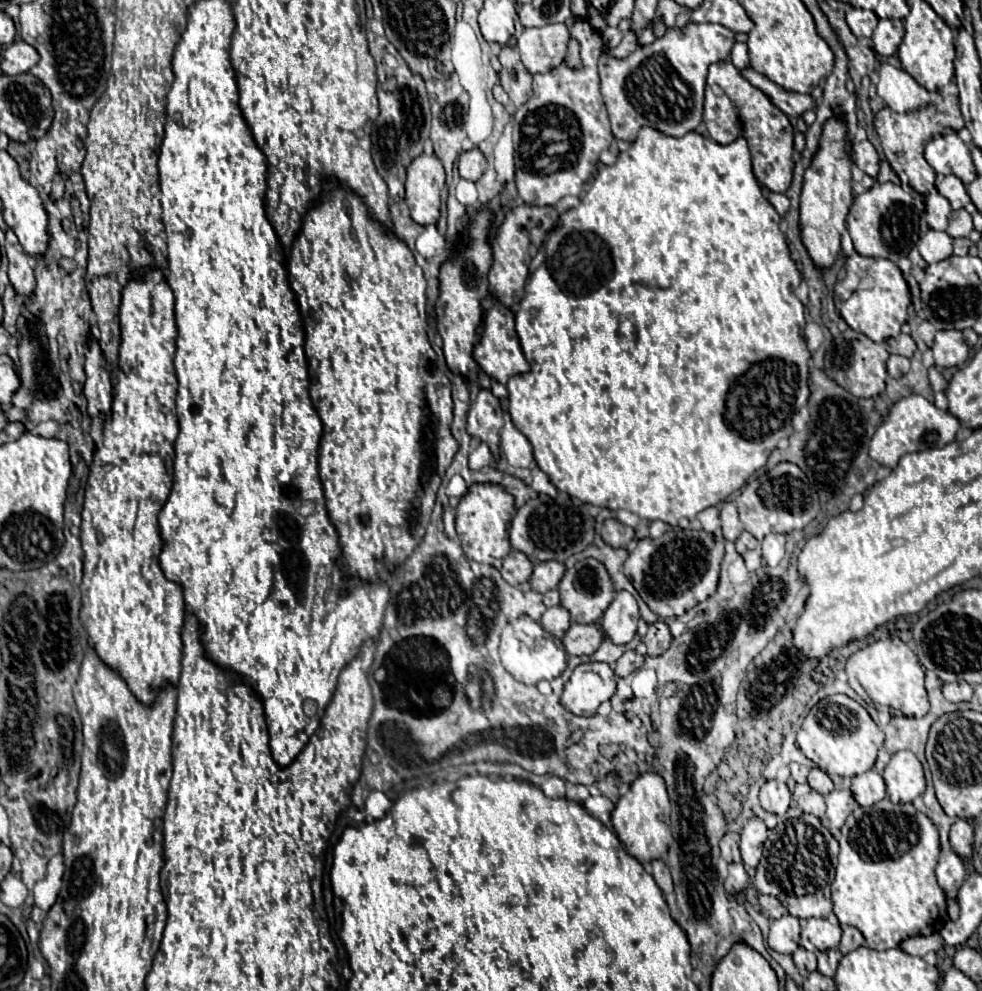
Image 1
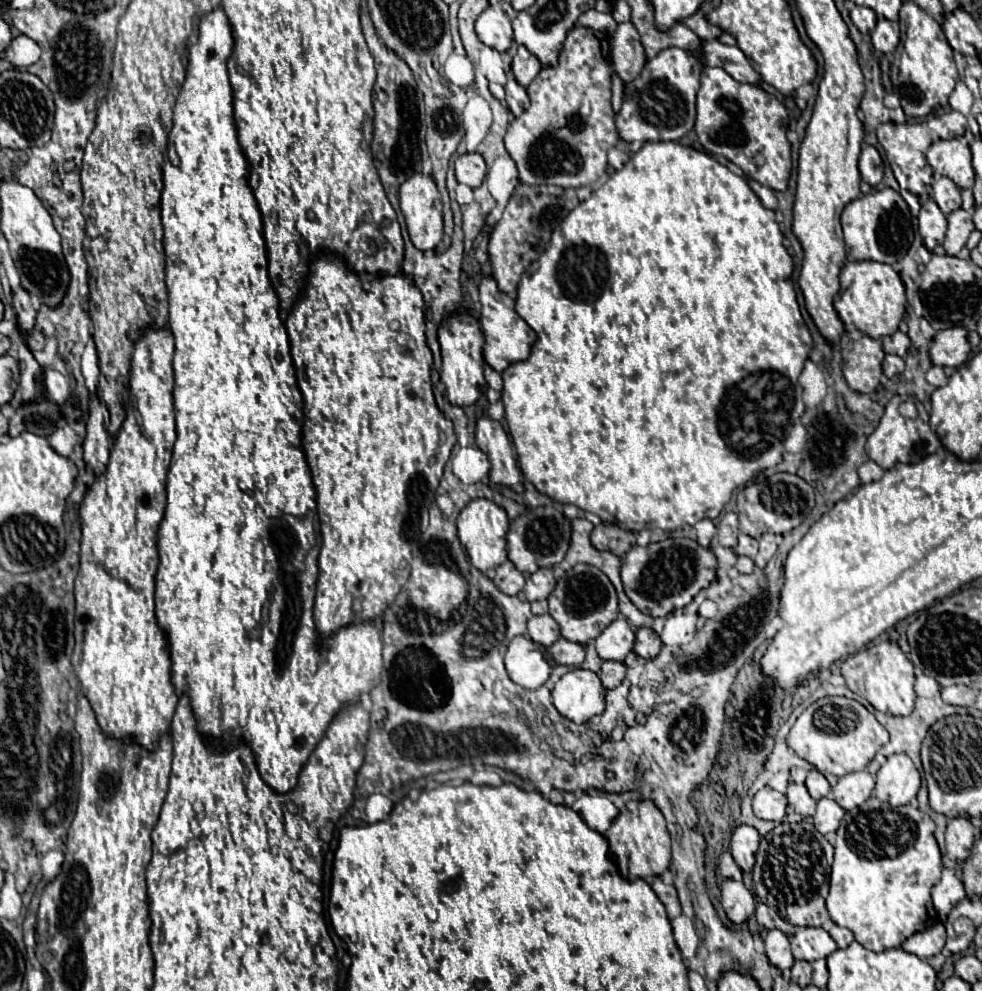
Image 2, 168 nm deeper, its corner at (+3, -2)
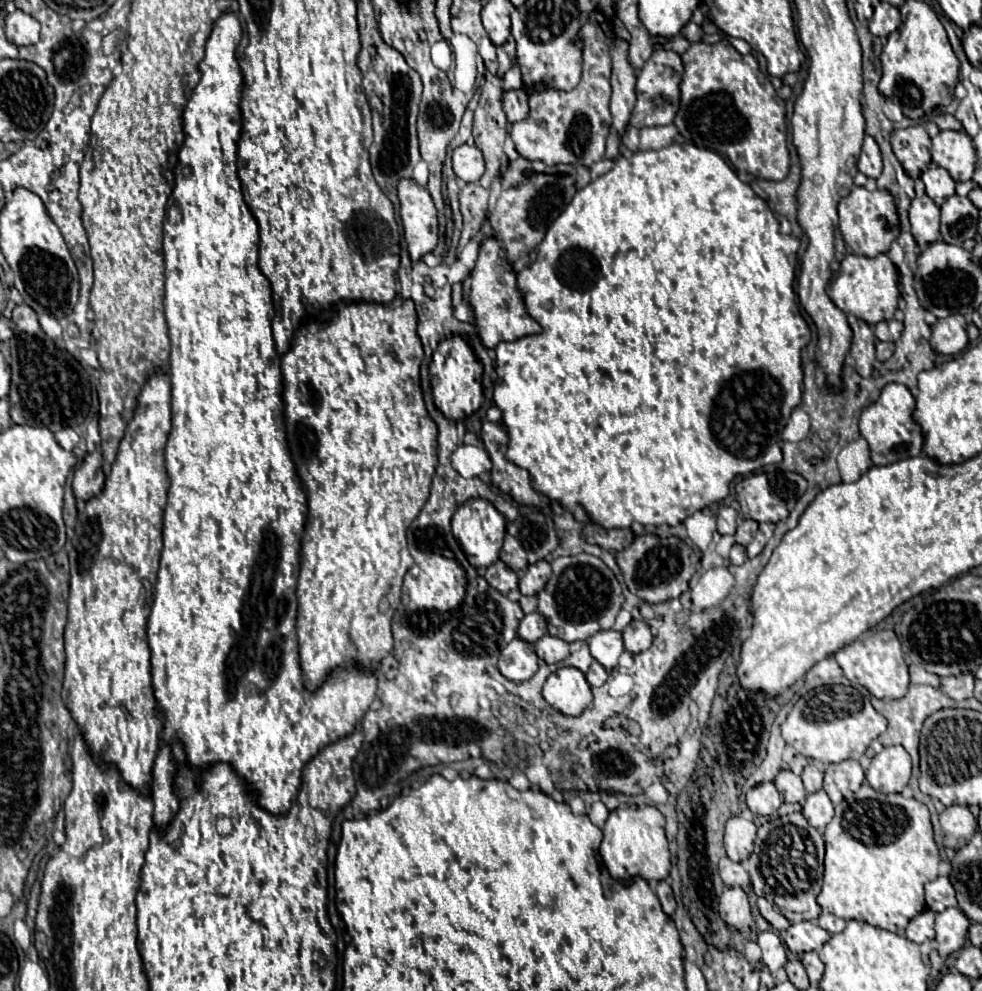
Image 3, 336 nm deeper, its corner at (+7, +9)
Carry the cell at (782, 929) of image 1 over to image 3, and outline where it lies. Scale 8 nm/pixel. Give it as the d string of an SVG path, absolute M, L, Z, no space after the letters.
M764 931L758 935L758 945L762 949L762 961L770 969L772 975L776 975L778 969L786 965L786 947L780 941L780 937L774 931Z

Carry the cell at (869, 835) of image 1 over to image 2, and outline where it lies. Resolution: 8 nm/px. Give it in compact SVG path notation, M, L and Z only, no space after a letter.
M870 798L868 802L864 802L864 806L846 812L846 816L842 818L842 824L836 832L834 864L826 908L830 912L830 918L838 926L852 930L856 940L864 948L872 952L898 948L908 936L938 922L938 914L930 898L930 890L940 880L942 870L942 856L934 838L934 828L936 826L932 818L922 810L912 808L910 804L892 808L888 806L888 802L880 802L878 798Z

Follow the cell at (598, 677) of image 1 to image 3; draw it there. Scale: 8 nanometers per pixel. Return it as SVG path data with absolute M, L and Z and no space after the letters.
M574 667L556 669L542 687L542 697L562 715L580 715L592 703L592 691L582 671Z

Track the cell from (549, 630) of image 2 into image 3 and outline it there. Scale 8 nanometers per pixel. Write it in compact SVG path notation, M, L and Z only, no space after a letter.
M528 613L524 615L524 619L518 625L518 637L524 639L526 643L536 643L540 637L544 637L546 631L546 619L540 613Z

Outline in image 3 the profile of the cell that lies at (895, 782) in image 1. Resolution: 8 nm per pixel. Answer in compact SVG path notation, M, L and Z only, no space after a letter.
M884 747L878 755L874 755L866 769L866 781L872 789L884 795L900 793L910 781L910 759L904 747Z

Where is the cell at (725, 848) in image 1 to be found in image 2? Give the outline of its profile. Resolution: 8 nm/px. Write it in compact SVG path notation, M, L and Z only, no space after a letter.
M724 852L720 856L720 872L724 878L732 878L732 880L742 880L742 870L736 866L734 858L730 852Z

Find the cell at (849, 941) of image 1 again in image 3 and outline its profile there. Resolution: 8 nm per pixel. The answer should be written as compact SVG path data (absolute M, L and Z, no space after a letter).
M822 913L818 917L818 925L822 929L826 929L828 933L840 933L846 927L846 921L840 919L840 917L836 917L836 915L832 915L832 913Z

